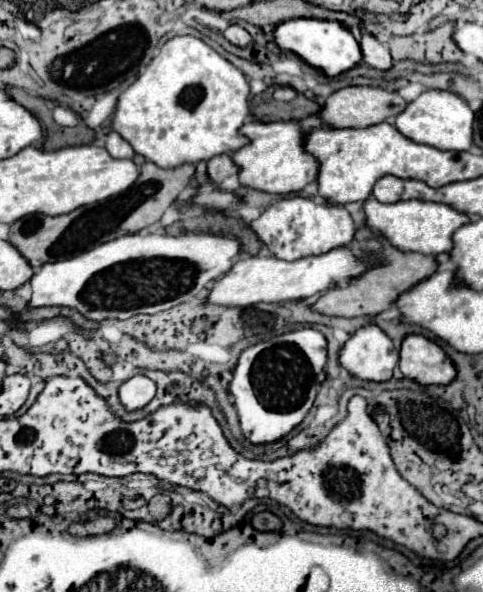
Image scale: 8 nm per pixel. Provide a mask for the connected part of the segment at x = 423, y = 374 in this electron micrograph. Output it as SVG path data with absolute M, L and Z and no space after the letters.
M411 334L401 344L401 372L419 384L449 384L455 376L453 360L429 338Z

